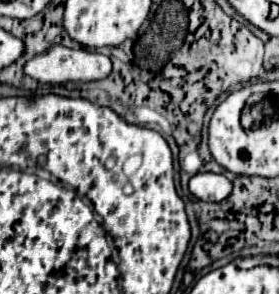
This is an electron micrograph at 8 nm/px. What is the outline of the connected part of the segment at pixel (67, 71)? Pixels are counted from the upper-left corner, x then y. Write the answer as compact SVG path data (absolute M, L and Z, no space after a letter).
M60 43L44 53L32 57L24 65L24 73L40 83L66 83L66 81L94 81L110 73L112 63L98 51L84 47L70 49Z

